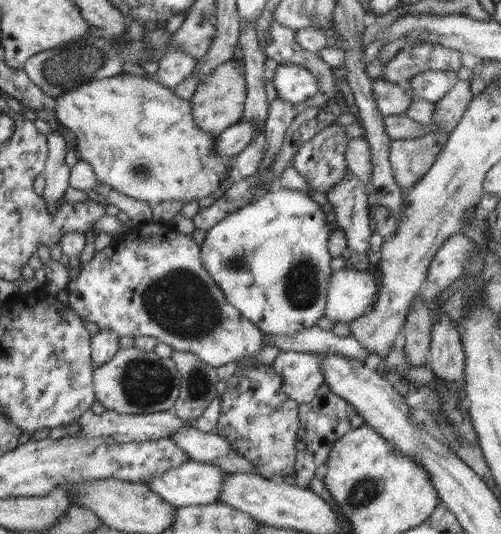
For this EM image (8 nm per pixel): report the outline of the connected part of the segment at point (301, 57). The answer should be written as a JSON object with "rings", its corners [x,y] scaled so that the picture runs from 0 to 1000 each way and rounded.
{"rings":[[[543,41],[543,49],[537,52],[539,62],[539,82],[531,88],[533,109],[543,109],[551,112],[555,122],[593,122],[611,127],[627,144],[631,144],[631,155],[635,155],[635,172],[643,176],[653,176],[657,184],[667,184],[653,189],[671,189],[671,157],[667,152],[667,142],[663,142],[661,125],[651,120],[639,107],[635,99],[623,99],[595,84],[591,77],[591,60],[585,54],[579,54],[555,41]]]}

